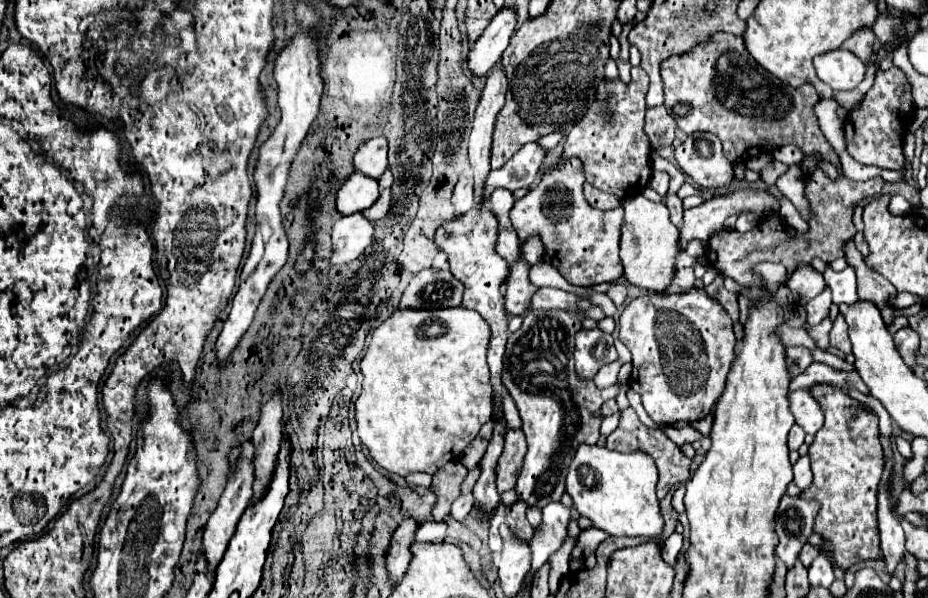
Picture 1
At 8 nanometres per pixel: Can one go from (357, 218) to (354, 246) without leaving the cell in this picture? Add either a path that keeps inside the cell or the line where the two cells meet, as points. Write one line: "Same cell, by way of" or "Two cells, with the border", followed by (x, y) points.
Same cell, by way of (356, 232)

